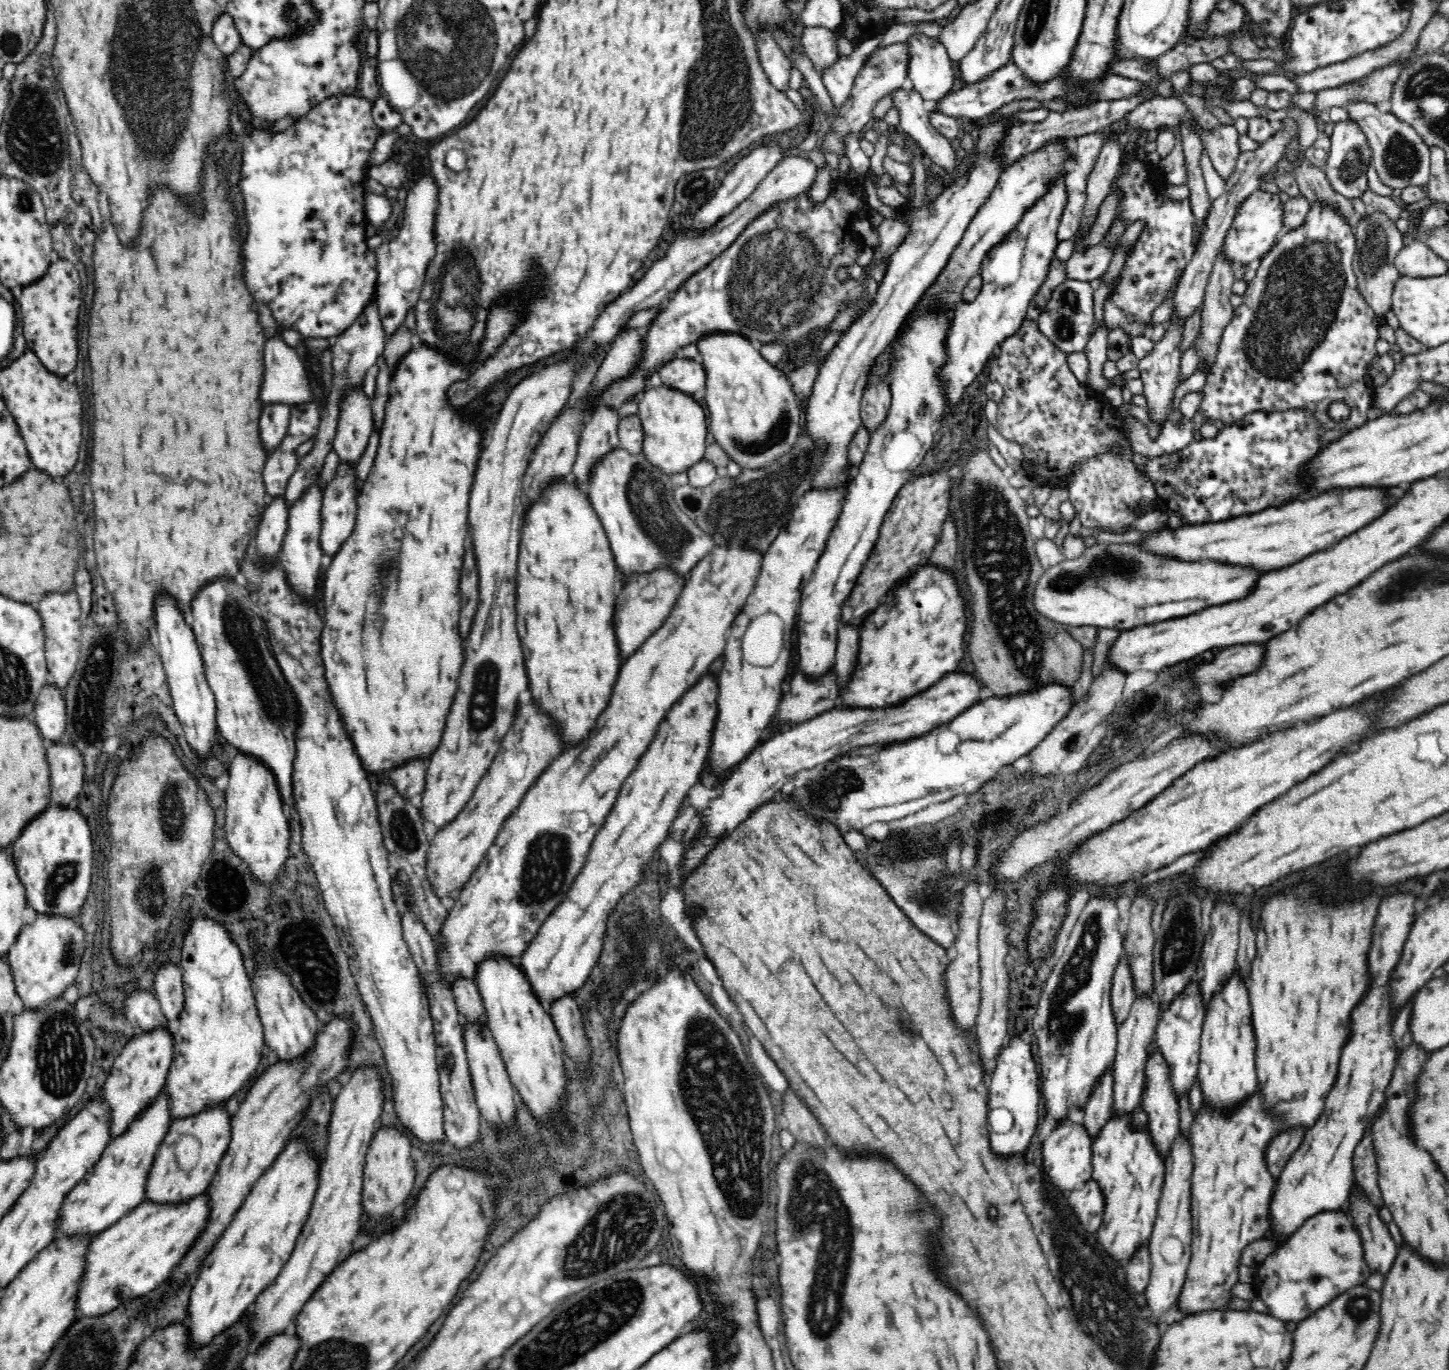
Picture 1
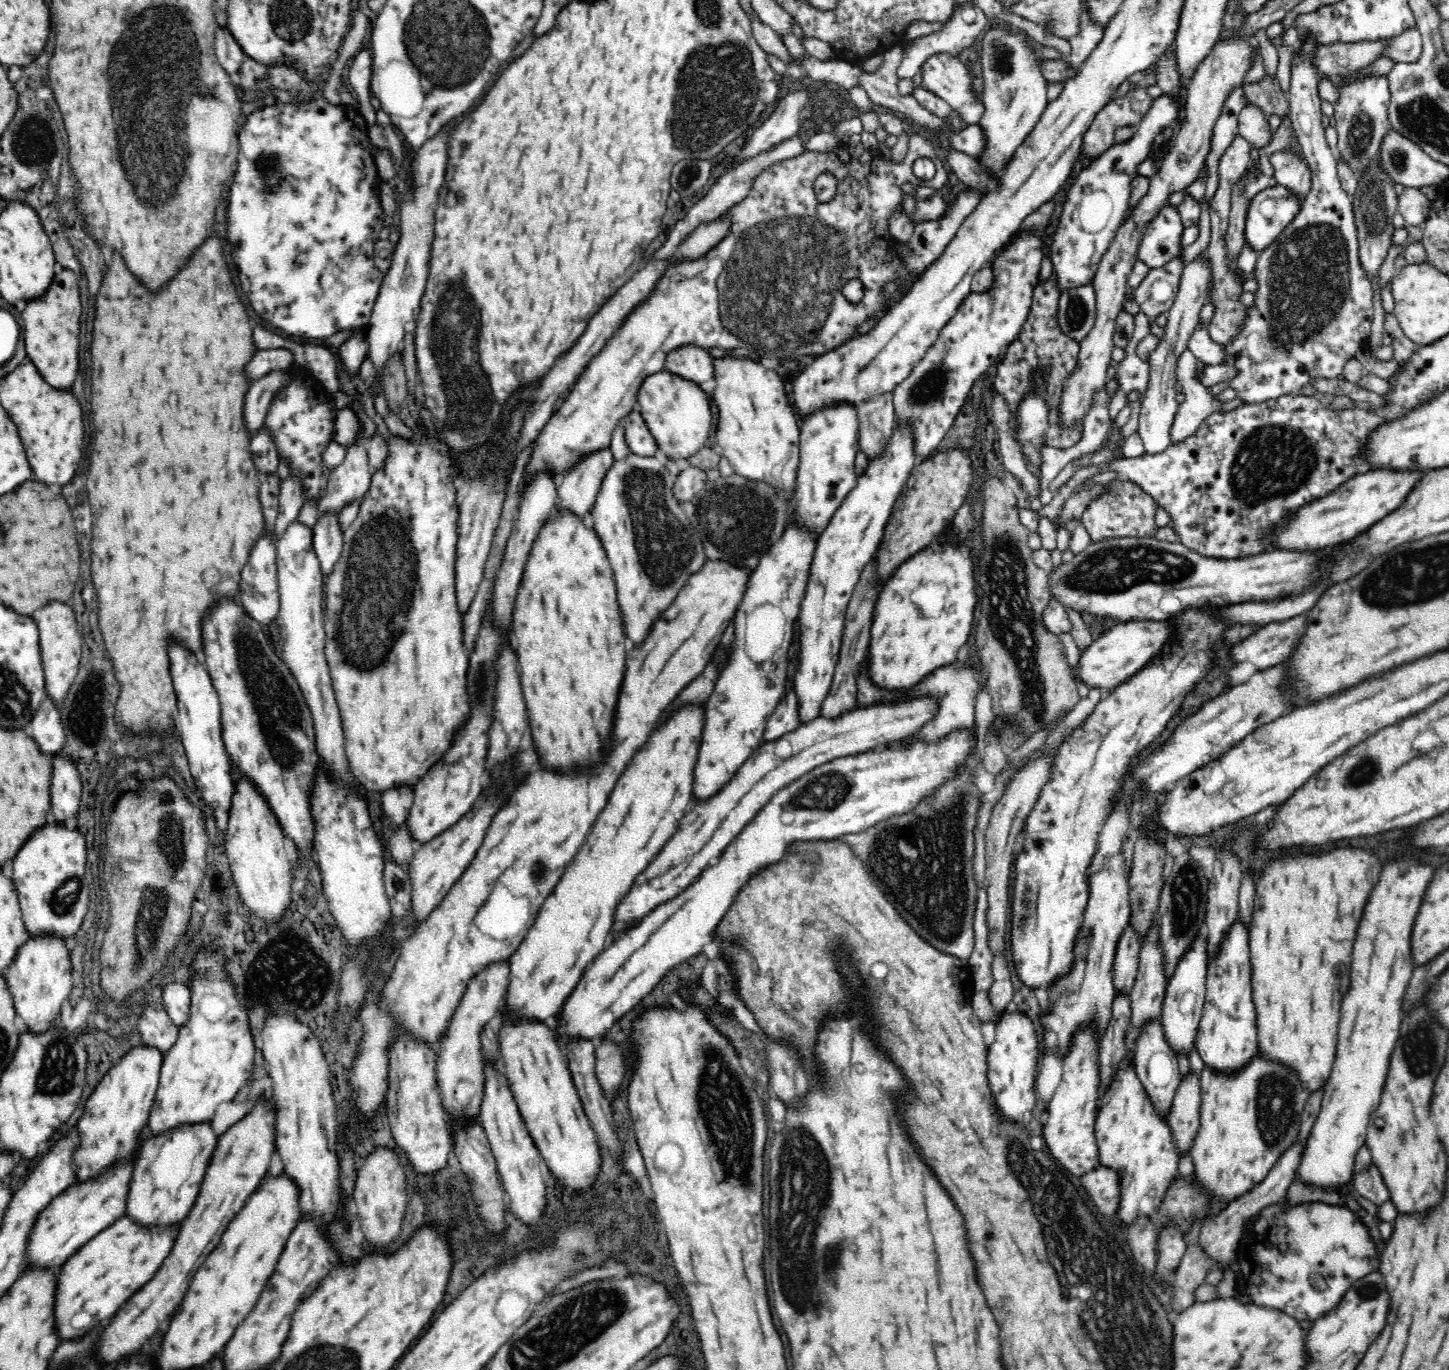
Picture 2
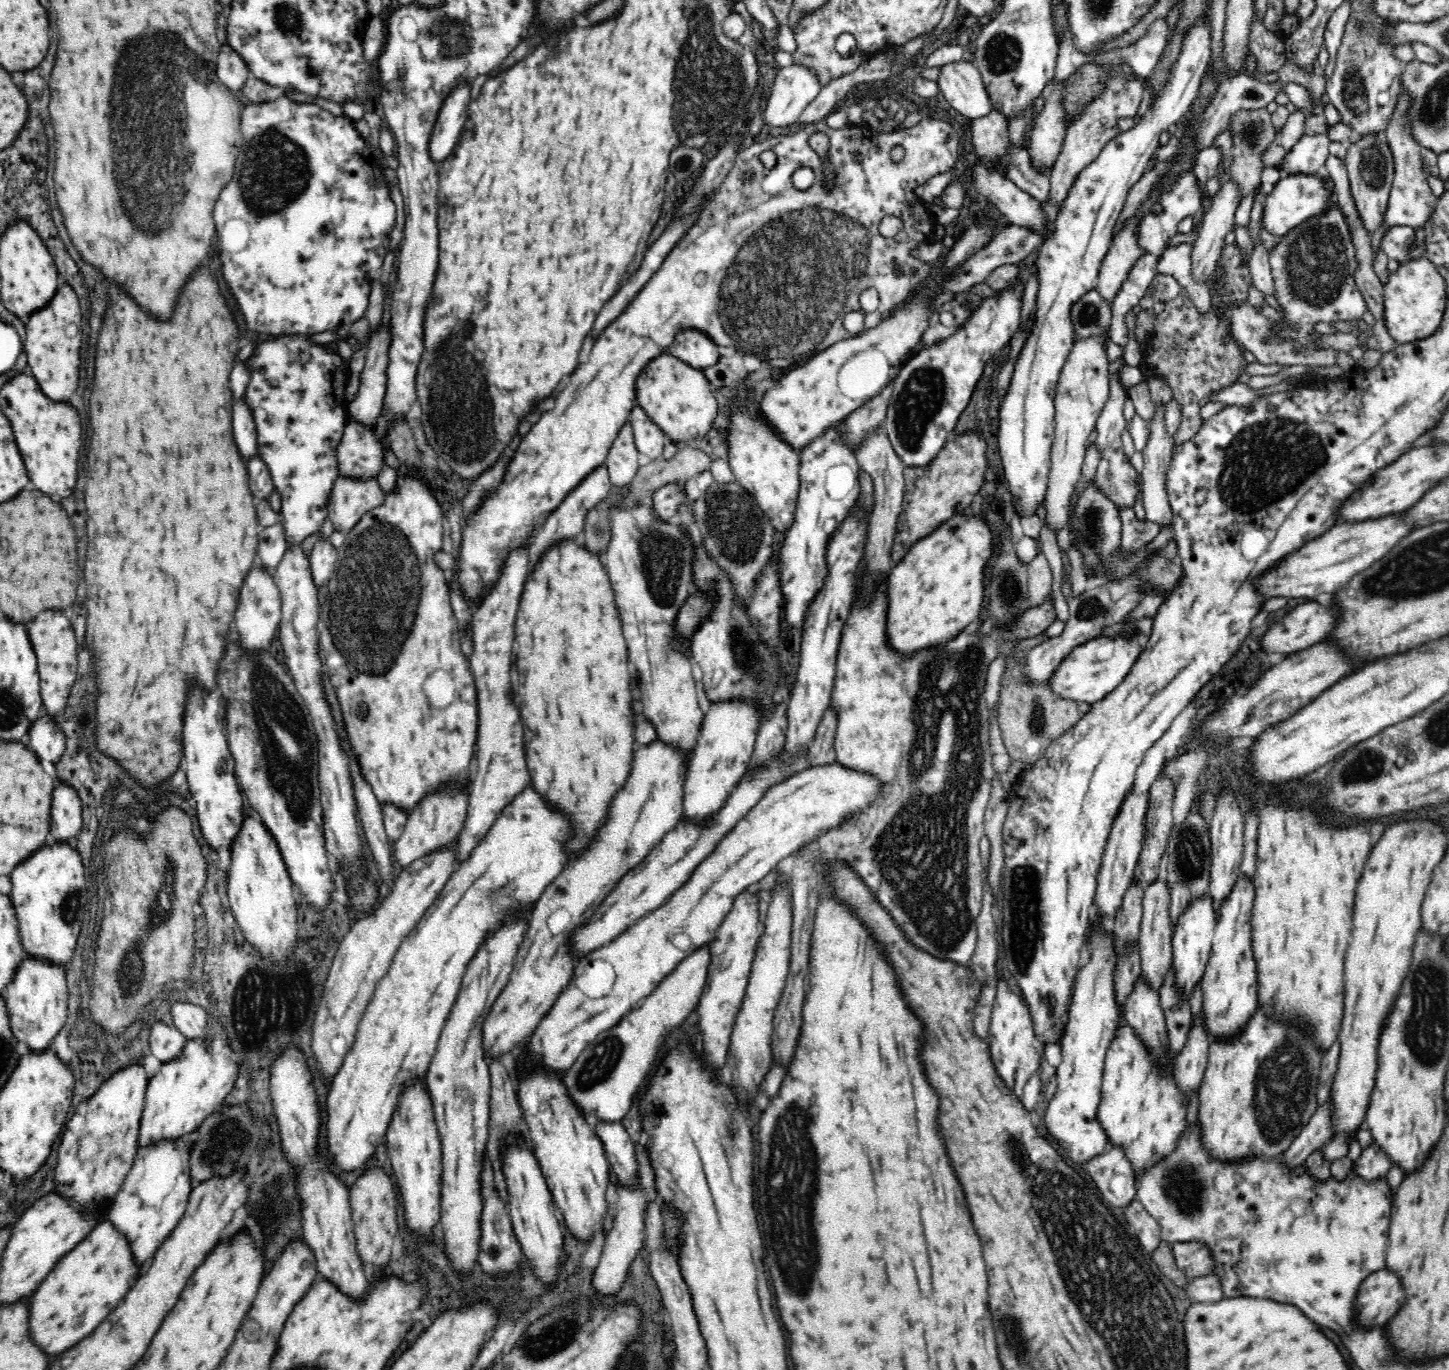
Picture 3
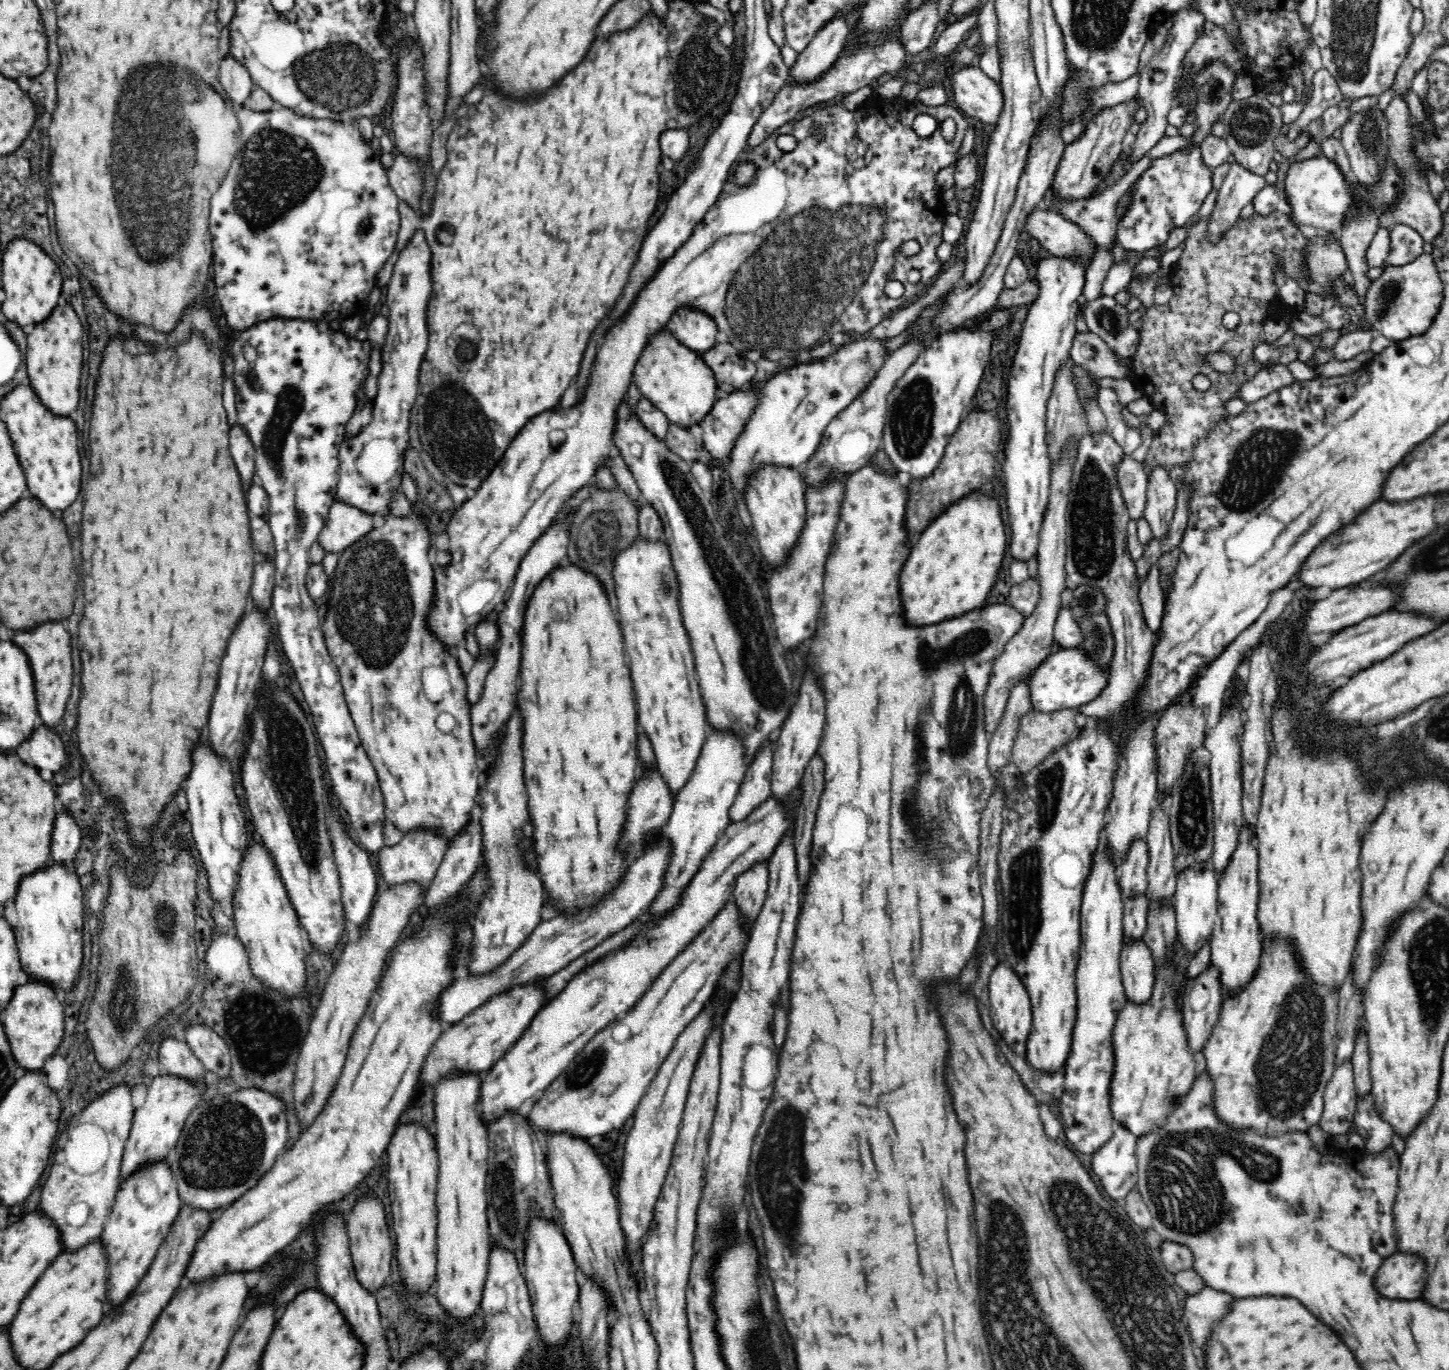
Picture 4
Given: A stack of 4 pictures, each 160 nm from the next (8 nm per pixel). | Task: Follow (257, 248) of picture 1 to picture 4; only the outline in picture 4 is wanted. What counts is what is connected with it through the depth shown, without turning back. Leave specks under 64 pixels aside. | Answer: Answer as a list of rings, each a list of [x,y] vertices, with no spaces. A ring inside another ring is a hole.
[[[243,104],[234,105],[234,112],[240,125],[240,150],[237,152],[228,176],[222,179],[210,200],[210,232],[212,232],[213,269],[216,296],[220,300],[222,312],[227,322],[236,330],[245,331],[255,324],[266,322],[273,318],[306,319],[329,323],[332,320],[348,320],[360,315],[367,307],[367,300],[375,288],[376,274],[394,250],[396,236],[401,226],[401,216],[398,213],[398,197],[390,187],[387,170],[384,170],[380,158],[362,137],[358,126],[350,122],[332,120],[330,118],[312,118],[296,114],[291,108],[276,104],[272,110],[248,110]]]

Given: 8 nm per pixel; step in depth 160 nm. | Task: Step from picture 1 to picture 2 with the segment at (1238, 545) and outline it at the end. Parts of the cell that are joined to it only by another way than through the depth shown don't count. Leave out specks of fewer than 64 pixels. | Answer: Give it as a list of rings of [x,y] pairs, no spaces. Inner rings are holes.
[[[1361,471],[1324,498],[1300,506],[1294,518],[1284,520],[1276,526],[1274,536],[1270,536],[1276,550],[1319,551],[1332,548],[1380,522],[1404,502],[1414,484],[1422,478],[1422,471]]]

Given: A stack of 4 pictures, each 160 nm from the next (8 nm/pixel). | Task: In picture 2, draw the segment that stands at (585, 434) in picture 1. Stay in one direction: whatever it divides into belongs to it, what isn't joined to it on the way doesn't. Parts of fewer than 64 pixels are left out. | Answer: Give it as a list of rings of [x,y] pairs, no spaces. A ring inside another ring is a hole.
[[[606,446],[582,456],[570,470],[562,470],[555,480],[557,507],[569,508],[580,518],[590,513],[602,480],[614,460],[610,447]]]

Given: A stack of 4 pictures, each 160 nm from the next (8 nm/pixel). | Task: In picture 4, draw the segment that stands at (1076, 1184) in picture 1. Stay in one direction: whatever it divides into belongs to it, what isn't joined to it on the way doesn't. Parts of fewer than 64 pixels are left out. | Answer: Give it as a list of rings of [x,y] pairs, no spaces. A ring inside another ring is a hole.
[[[1104,840],[1094,853],[1091,873],[1086,879],[1083,890],[1081,909],[1079,910],[1081,925],[1081,946],[1079,948],[1079,959],[1076,971],[1076,1022],[1072,1028],[1072,1044],[1070,1044],[1070,1054],[1064,1062],[1064,1082],[1062,1086],[1062,1096],[1058,1098],[1058,1112],[1064,1128],[1064,1135],[1070,1144],[1083,1154],[1092,1155],[1096,1150],[1106,1145],[1114,1133],[1115,1119],[1110,1113],[1110,1097],[1108,1096],[1108,1086],[1114,1070],[1114,1057],[1112,1054],[1112,1030],[1118,1015],[1123,1006],[1127,1003],[1124,994],[1124,985],[1121,977],[1120,957],[1124,942],[1123,933],[1123,900],[1120,895],[1116,878],[1116,865],[1112,863],[1112,857],[1108,853],[1108,847],[1103,846]]]

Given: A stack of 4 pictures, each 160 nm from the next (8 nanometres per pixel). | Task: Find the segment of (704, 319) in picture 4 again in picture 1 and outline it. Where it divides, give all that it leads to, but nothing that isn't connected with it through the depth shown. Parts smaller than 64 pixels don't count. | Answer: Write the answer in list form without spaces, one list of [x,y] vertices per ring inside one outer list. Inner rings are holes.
[[[674,358],[662,365],[658,372],[664,387],[670,387],[684,394],[692,396],[705,388],[706,371],[694,360]]]

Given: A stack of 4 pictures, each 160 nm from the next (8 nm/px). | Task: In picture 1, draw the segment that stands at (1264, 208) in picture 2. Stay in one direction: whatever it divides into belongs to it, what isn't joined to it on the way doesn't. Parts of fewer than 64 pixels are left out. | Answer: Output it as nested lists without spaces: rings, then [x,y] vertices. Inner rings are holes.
[[[1257,189],[1234,212],[1232,225],[1226,234],[1218,256],[1222,255],[1233,266],[1246,266],[1256,258],[1263,258],[1278,242],[1283,228],[1283,210],[1280,196]]]

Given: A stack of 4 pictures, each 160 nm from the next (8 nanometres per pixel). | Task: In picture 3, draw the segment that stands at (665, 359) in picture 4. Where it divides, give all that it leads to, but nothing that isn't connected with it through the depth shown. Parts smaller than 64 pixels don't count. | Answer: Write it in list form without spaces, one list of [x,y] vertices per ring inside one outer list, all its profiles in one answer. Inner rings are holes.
[[[666,352],[658,355],[638,375],[636,401],[646,411],[648,418],[664,432],[668,441],[686,446],[691,440],[704,439],[717,417],[718,403],[711,386],[702,371],[686,365]]]

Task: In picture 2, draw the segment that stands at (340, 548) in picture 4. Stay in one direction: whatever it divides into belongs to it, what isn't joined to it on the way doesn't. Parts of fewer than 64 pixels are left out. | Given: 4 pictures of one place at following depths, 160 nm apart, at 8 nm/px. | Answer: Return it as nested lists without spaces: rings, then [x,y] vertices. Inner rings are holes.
[[[356,413],[358,436],[348,446],[343,446],[345,456],[343,462],[332,468],[327,482],[327,492],[321,500],[319,510],[339,512],[352,500],[363,500],[364,494],[370,488],[370,478],[374,468],[369,466],[367,436],[365,427]]]

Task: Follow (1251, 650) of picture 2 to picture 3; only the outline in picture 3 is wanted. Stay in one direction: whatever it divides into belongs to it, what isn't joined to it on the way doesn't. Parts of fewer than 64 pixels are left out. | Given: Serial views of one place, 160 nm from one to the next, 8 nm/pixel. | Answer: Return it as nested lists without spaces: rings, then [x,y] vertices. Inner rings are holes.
[[[1314,601],[1296,605],[1290,612],[1284,614],[1281,620],[1276,619],[1268,626],[1259,641],[1259,647],[1267,655],[1276,653],[1290,656],[1296,652],[1310,649],[1316,643],[1322,642],[1334,630],[1334,614],[1330,608],[1324,608]]]

